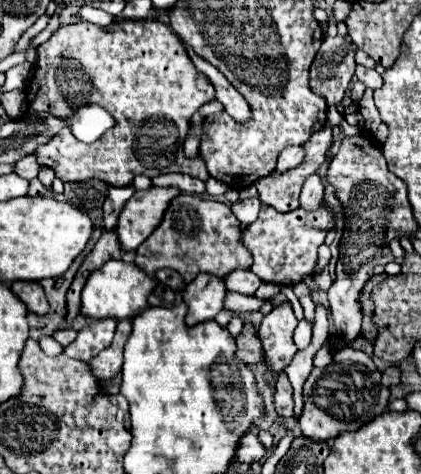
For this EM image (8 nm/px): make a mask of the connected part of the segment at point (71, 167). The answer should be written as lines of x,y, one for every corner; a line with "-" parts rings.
119,19
105,29
89,23
61,25
49,37
49,41
39,45
37,49
37,63
33,67
33,77
27,85
29,111
47,111
59,119
65,119
75,109
93,103
105,107
105,111
113,115
115,125
91,145
73,141
71,129
61,129
53,137
53,141
41,145
35,151
35,155
41,165
51,167
63,181
87,181
95,177
113,187
127,187
137,175
155,177
163,173
187,173
205,181
209,173
205,169
203,159
187,159
183,155
183,141
185,129
189,127
189,119
193,117
193,113
213,99
215,93
213,85
209,85
209,79
203,73
197,73
197,69
193,69
193,61
189,61
189,55
185,53
185,47
179,41
179,37
169,25
165,25
159,19

